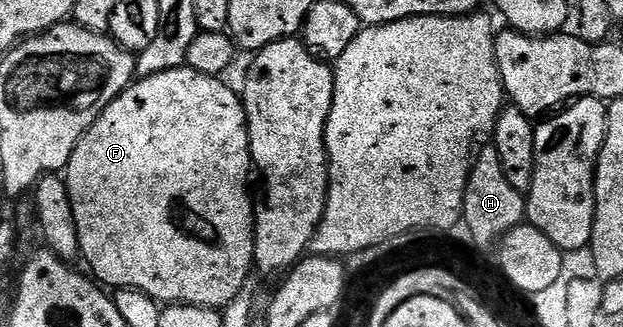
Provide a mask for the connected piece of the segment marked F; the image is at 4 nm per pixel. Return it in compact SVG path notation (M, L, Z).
M182 67L172 69L171 71L163 71L159 75L151 75L150 77L142 77L134 80L132 85L129 85L116 97L109 106L99 115L99 119L95 119L95 123L91 126L83 136L81 141L73 149L73 154L68 165L63 170L63 180L66 187L69 189L70 203L75 211L75 223L79 231L79 243L81 244L80 256L85 257L87 264L93 268L92 276L96 278L102 286L112 287L113 289L138 289L153 298L158 303L172 303L175 305L198 305L204 309L215 309L218 311L224 310L225 306L230 305L235 299L235 295L239 295L239 291L244 287L246 281L250 280L251 273L249 268L254 268L253 260L253 222L255 220L255 205L254 202L249 202L249 193L245 190L245 180L249 177L249 169L251 173L251 158L249 156L249 130L245 123L245 106L242 98L233 89L228 89L224 85L224 80L221 77L212 77L211 75L203 75L199 71Z

